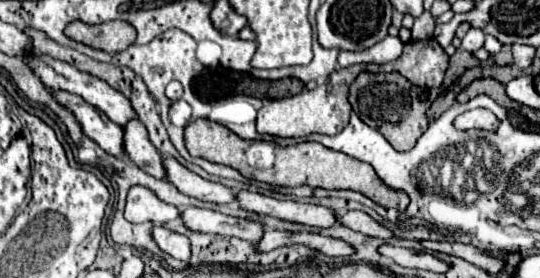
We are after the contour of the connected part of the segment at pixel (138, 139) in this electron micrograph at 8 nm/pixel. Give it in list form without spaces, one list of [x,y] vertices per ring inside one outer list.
[[[134,119],[134,121],[130,121],[130,125],[122,125],[122,129],[124,129],[126,157],[136,167],[140,167],[142,171],[146,171],[148,175],[152,175],[156,179],[162,179],[164,177],[162,157],[156,151],[156,147],[150,143],[146,127],[138,119]]]

